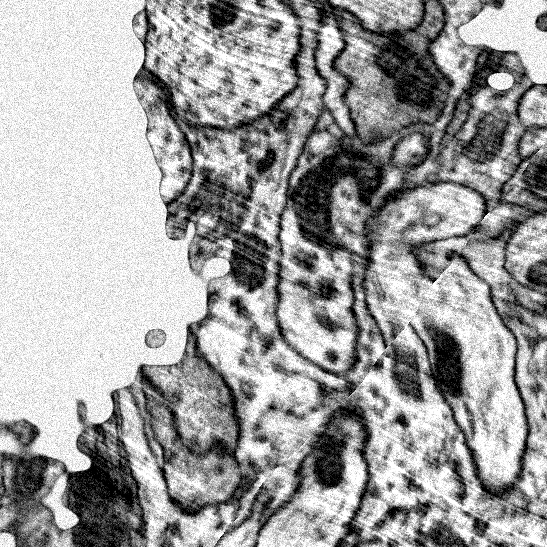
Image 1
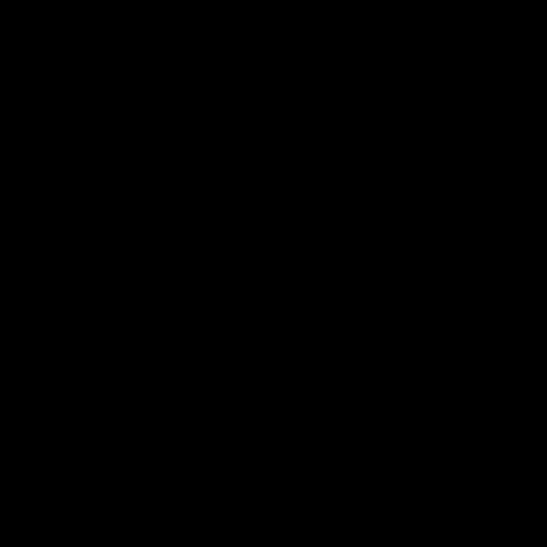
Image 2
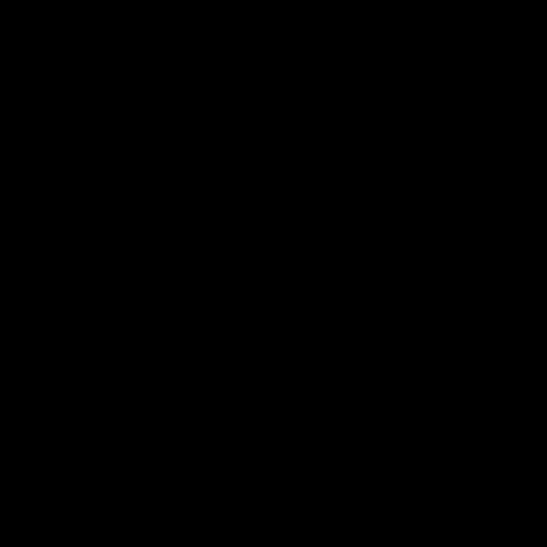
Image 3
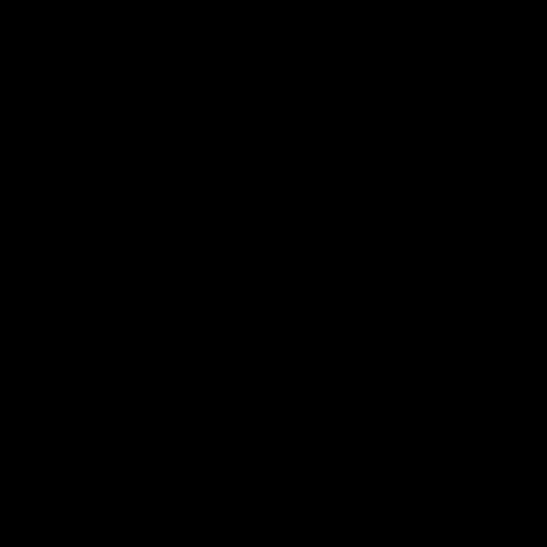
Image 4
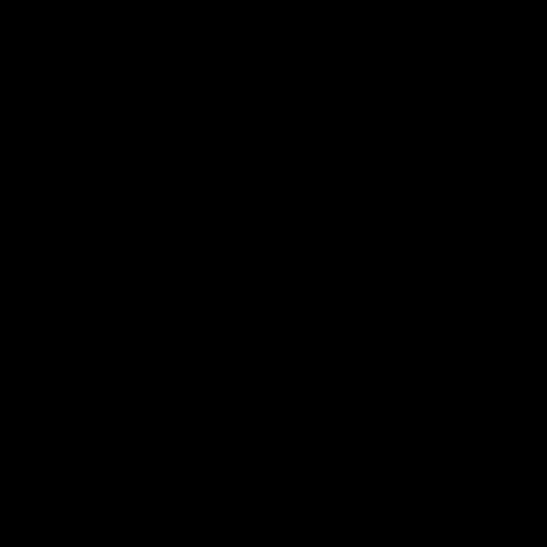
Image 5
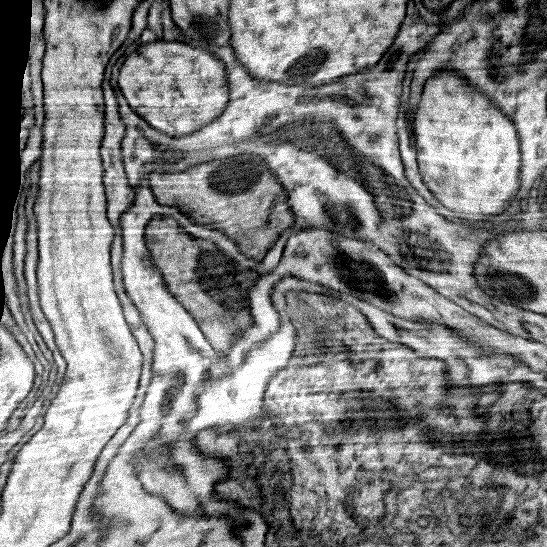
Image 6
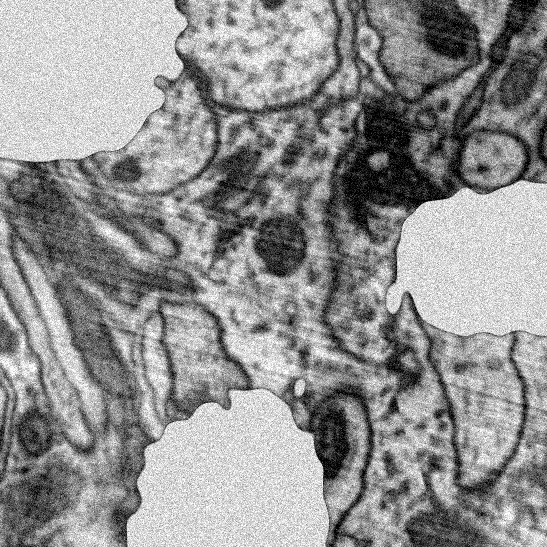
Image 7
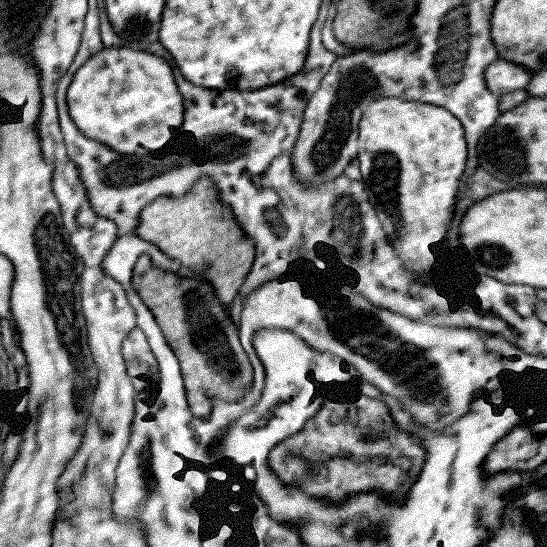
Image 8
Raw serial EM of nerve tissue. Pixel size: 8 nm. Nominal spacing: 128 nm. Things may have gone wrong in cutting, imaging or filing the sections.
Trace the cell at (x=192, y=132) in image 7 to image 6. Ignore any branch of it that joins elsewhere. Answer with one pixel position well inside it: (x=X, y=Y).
(x=176, y=89)

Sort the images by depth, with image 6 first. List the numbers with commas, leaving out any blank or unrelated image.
6, 8, 1, 7

